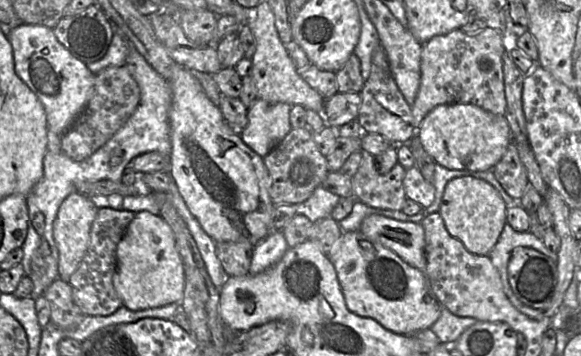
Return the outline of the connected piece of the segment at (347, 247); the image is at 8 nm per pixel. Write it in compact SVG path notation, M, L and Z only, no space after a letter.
M360 231L343 232L327 255L335 267L346 306L354 314L374 319L401 335L430 329L440 317L443 307L432 294L427 276Z

